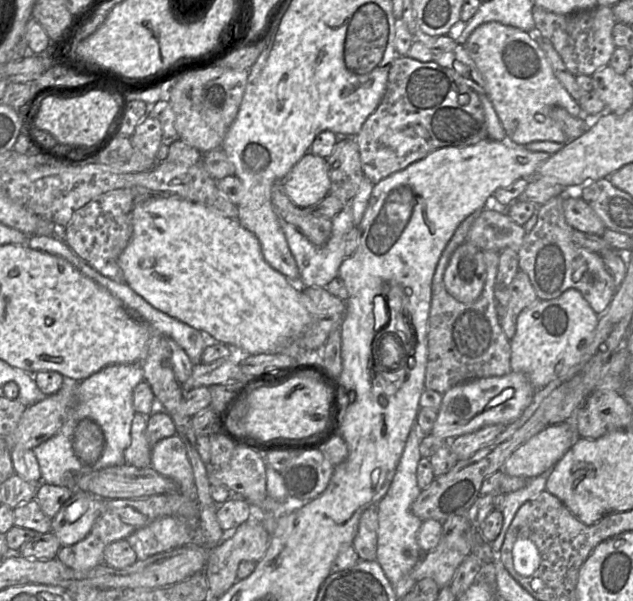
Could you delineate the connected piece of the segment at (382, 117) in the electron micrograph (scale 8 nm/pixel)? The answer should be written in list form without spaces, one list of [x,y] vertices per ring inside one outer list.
[[[398,55],[390,68],[386,92],[381,103],[355,137],[364,176],[374,185],[437,149],[447,146],[464,147],[487,138],[488,132],[479,94],[466,85],[454,70],[442,67],[435,60],[421,62]]]

